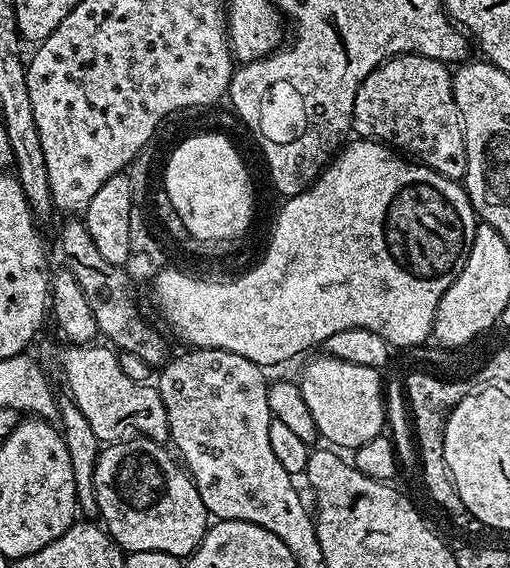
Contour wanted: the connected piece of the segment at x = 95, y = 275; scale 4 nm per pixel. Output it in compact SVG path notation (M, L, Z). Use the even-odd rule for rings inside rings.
M71 219L63 229L59 241L63 244L65 267L81 283L81 291L85 291L85 299L89 299L89 311L93 311L93 319L97 319L100 334L116 350L133 355L141 355L146 365L159 367L168 360L167 341L139 314L135 306L135 293L131 290L131 281L127 278L127 269L109 263L109 259L101 259L101 251L93 247L93 239L89 239L86 224L79 219Z

